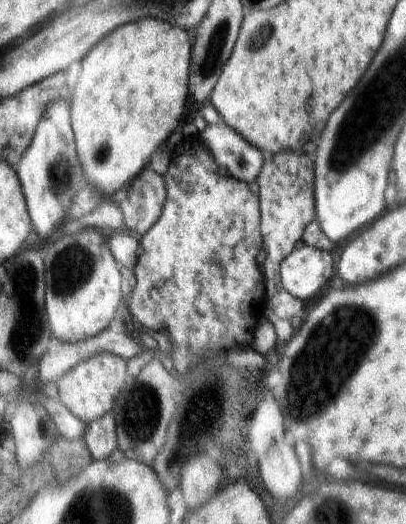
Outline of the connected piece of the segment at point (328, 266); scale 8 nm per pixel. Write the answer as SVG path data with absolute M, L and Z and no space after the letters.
M305 245L294 249L281 263L276 279L279 288L300 300L317 293L335 273L331 252Z

